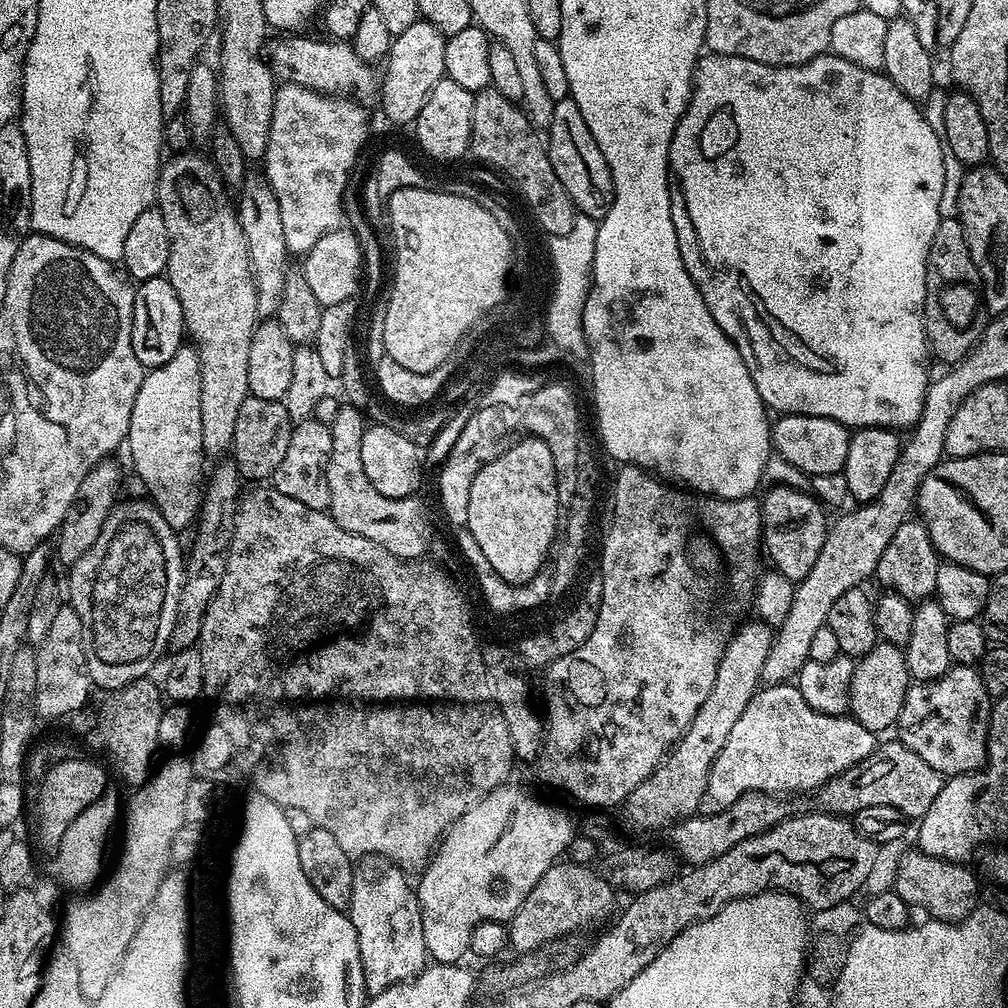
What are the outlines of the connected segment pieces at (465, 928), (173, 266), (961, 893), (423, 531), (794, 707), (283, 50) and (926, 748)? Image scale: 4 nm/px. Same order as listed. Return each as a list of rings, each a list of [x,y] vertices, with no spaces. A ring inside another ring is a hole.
[[[505,786],[502,788],[495,788],[495,790],[490,793],[488,796],[483,796],[481,800],[479,800],[478,803],[476,803],[474,806],[470,806],[470,810],[466,810],[466,814],[462,814],[462,818],[458,818],[455,822],[452,823],[448,827],[447,832],[444,833],[441,841],[439,844],[436,845],[429,861],[426,867],[424,867],[423,872],[419,873],[418,880],[420,880],[420,885],[415,885],[414,888],[414,904],[415,907],[418,909],[418,936],[419,939],[422,941],[422,948],[425,953],[428,952],[430,955],[432,955],[431,959],[435,961],[437,964],[454,964],[457,963],[461,958],[460,955],[465,955],[467,946],[468,946],[468,936],[470,933],[472,933],[472,930],[474,926],[478,926],[482,922],[494,922],[495,920],[501,921],[501,922],[507,922],[511,920],[512,916],[516,911],[518,910],[518,906],[522,906],[522,902],[526,900],[526,894],[530,894],[530,890],[534,888],[538,884],[538,878],[542,878],[542,874],[546,874],[546,870],[550,870],[553,866],[553,864],[557,863],[561,859],[561,856],[565,853],[565,850],[567,849],[568,845],[571,843],[572,839],[574,837],[574,831],[572,831],[572,820],[570,817],[567,816],[566,813],[563,812],[560,808],[555,808],[552,804],[547,804],[544,800],[535,800],[534,797],[531,796],[528,792],[523,792],[520,788],[511,788],[511,786]]]
[[[185,150],[173,155],[173,160],[163,161],[160,180],[156,184],[155,203],[162,210],[162,218],[166,218],[166,230],[170,230],[170,258],[166,275],[174,286],[174,294],[178,294],[187,335],[190,340],[192,336],[191,343],[200,359],[202,446],[209,457],[220,458],[231,449],[239,407],[250,394],[246,366],[249,362],[250,338],[258,323],[256,283],[246,250],[246,234],[242,234],[233,201],[228,201],[229,193],[220,178],[220,171],[207,155],[199,156],[192,151]]]
[[[919,850],[911,851],[896,864],[896,877],[891,884],[894,891],[913,909],[925,908],[931,919],[944,920],[948,924],[965,920],[978,906],[979,900],[976,899],[980,896],[982,884],[977,873],[973,869],[971,872],[963,863],[939,860]]]
[[[352,403],[342,404],[330,419],[330,454],[324,468],[324,483],[330,486],[327,511],[334,522],[342,526],[342,530],[350,530],[350,534],[378,542],[378,546],[390,550],[390,554],[399,560],[421,559],[432,544],[432,520],[428,517],[427,506],[416,496],[386,498],[386,494],[378,494],[378,490],[374,490],[362,466],[362,434],[366,427],[366,416]]]
[[[795,683],[761,687],[734,722],[726,746],[718,750],[718,758],[710,766],[700,812],[716,815],[748,793],[815,793],[827,780],[850,770],[877,747],[877,733],[866,730],[851,715],[829,717],[806,706]]]
[[[296,34],[277,35],[280,37],[276,41],[273,39],[266,48],[266,56],[272,65],[273,73],[281,81],[301,84],[304,88],[315,89],[316,92],[335,94],[337,97],[351,98],[357,102],[377,99],[382,85],[381,77],[372,69],[375,67],[361,56],[348,40],[315,40],[312,36],[292,35]]]
[[[953,666],[942,678],[916,682],[909,687],[894,725],[895,739],[945,778],[979,772],[988,758],[988,719],[992,716],[993,703],[975,667]]]

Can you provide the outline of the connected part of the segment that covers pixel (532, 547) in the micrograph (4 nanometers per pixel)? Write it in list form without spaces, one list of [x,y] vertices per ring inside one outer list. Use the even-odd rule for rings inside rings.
[[[528,434],[524,438],[508,449],[505,447],[478,470],[474,486],[470,486],[466,525],[490,566],[513,586],[524,586],[535,579],[562,523],[550,446],[537,435]]]

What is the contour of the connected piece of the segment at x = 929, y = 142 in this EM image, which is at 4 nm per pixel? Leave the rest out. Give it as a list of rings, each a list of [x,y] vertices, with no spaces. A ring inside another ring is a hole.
[[[704,54],[697,59],[696,74],[692,82],[692,96],[688,100],[688,109],[682,114],[678,126],[674,130],[674,138],[670,142],[670,154],[668,155],[668,167],[671,179],[674,181],[672,194],[672,217],[674,218],[674,230],[678,234],[678,250],[682,254],[682,262],[694,278],[710,314],[714,314],[714,322],[722,326],[722,330],[738,346],[746,366],[750,370],[750,378],[754,378],[754,386],[758,386],[758,394],[762,402],[773,413],[787,414],[790,416],[821,416],[830,418],[834,422],[843,424],[849,430],[857,428],[891,428],[893,430],[911,429],[918,422],[924,405],[924,395],[928,393],[930,375],[928,376],[928,360],[930,361],[930,349],[928,346],[928,332],[924,329],[924,299],[926,298],[926,266],[930,254],[930,242],[934,238],[934,230],[938,230],[940,221],[940,199],[942,198],[942,186],[944,185],[944,154],[945,145],[939,131],[932,129],[932,124],[920,113],[921,105],[911,100],[896,83],[883,71],[875,72],[866,70],[854,62],[835,54],[816,56],[805,64],[789,64],[782,68],[775,68],[772,64],[754,62],[750,58],[738,58],[737,56],[717,56]]]

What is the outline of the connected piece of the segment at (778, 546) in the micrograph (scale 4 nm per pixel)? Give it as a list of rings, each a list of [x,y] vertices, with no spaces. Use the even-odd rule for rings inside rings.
[[[784,484],[769,487],[770,490],[762,496],[762,548],[768,551],[772,559],[771,567],[781,572],[787,580],[798,582],[810,574],[810,566],[818,562],[818,554],[822,550],[822,542],[828,537],[829,521],[824,521],[825,509],[820,500],[811,491],[803,488],[788,488]]]

